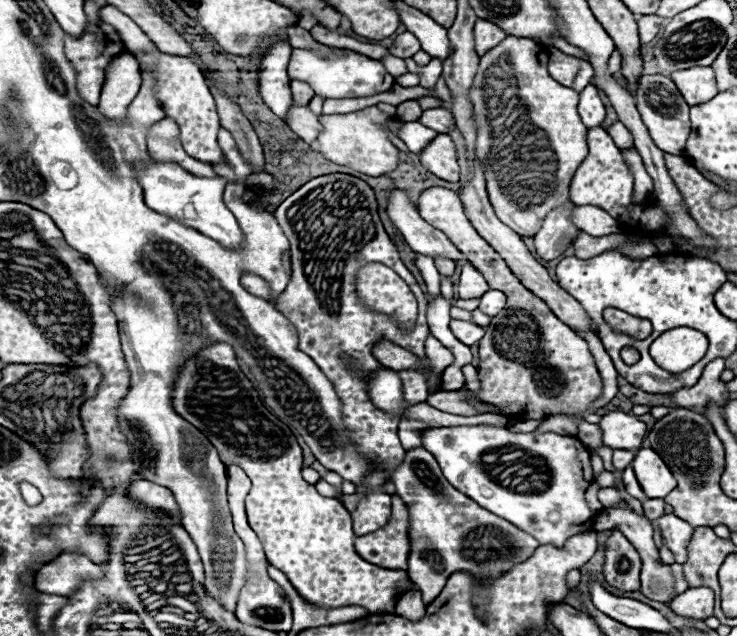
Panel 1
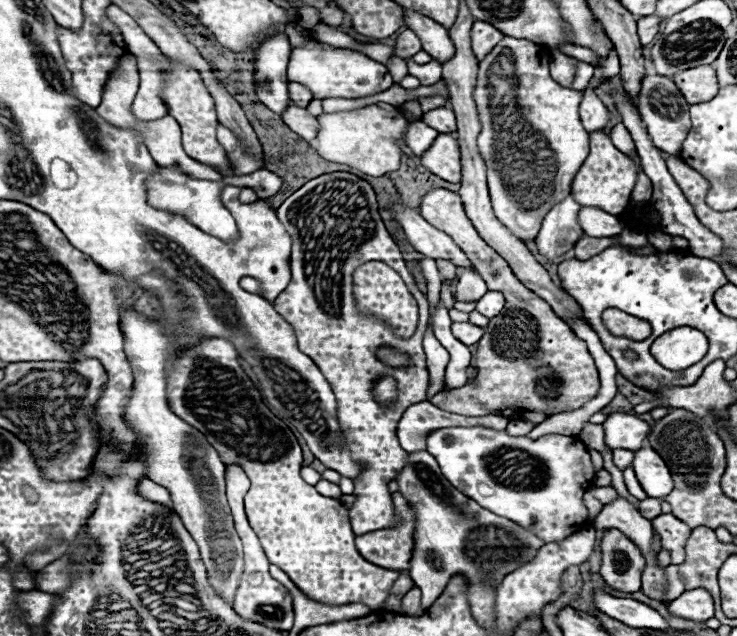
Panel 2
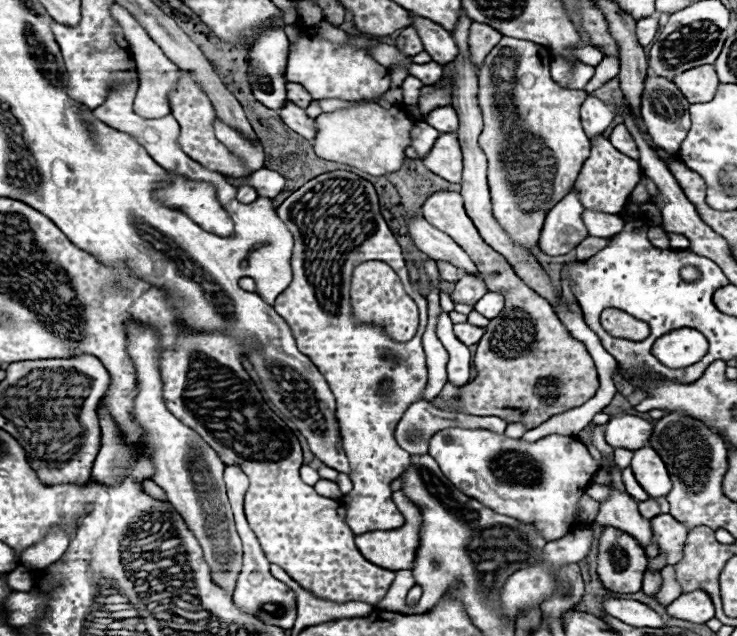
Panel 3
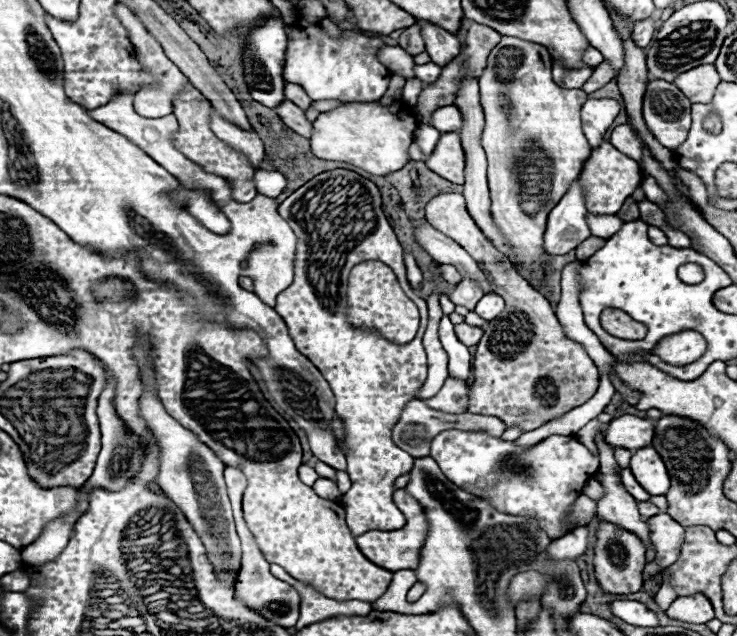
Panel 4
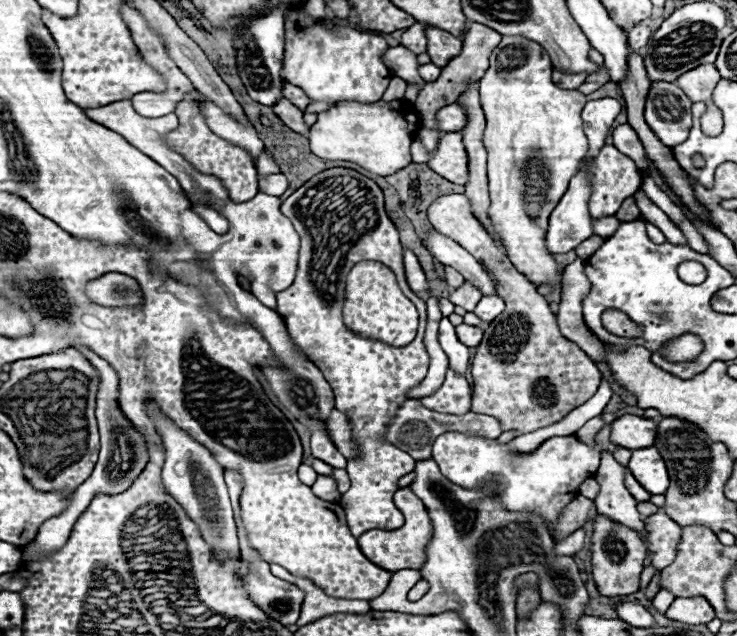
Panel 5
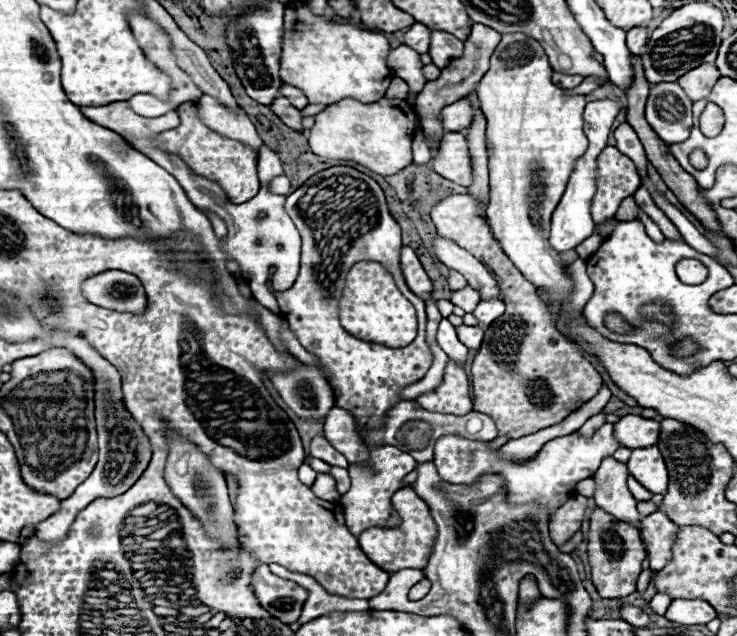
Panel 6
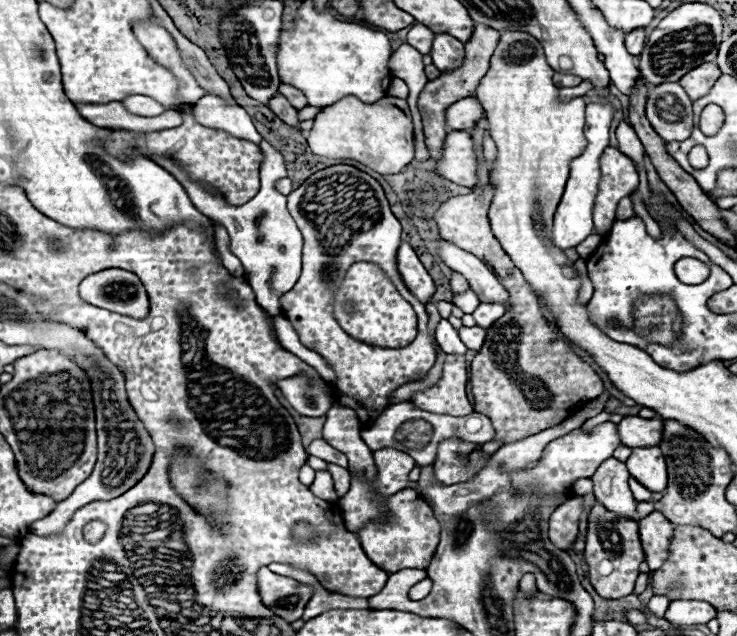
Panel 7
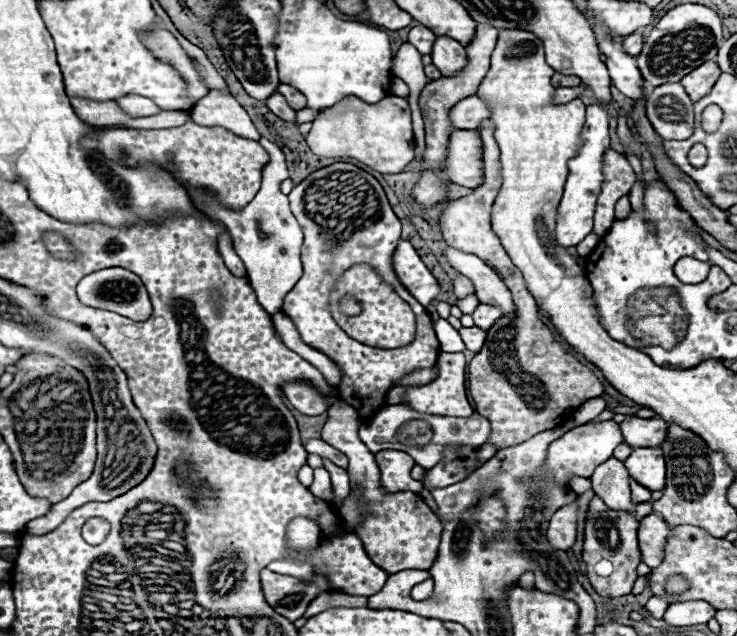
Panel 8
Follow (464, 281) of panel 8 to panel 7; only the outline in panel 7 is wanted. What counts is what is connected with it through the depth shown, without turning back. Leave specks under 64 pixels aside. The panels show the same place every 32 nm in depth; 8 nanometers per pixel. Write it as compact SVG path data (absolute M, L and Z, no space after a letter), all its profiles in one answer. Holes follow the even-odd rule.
M452 272L452 276L450 276L450 288L452 288L452 292L454 292L454 294L458 294L458 292L468 290L468 288L470 288L470 284L468 284L468 280L466 280L462 274Z

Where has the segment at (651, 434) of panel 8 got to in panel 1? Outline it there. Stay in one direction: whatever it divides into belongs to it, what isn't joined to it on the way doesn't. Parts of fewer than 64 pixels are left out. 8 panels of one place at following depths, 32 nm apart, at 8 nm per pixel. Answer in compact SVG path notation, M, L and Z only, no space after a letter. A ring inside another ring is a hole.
M608 412L598 422L602 430L602 444L612 450L640 448L646 436L646 424L626 412Z

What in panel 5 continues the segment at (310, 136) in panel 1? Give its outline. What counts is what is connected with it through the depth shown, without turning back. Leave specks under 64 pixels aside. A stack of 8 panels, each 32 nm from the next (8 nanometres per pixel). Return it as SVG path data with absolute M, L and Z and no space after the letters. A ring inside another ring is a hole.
M278 100L276 106L274 106L274 112L280 116L280 120L292 128L294 132L302 134L302 136L308 136L310 134L310 126L304 122L304 112L300 108L296 108L290 100Z

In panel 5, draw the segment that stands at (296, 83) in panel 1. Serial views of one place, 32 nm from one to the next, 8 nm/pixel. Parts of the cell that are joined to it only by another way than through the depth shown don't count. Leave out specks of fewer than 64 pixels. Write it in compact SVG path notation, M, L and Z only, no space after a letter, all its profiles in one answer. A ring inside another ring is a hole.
M284 84L282 94L284 94L284 98L288 98L292 104L296 104L300 110L306 110L306 106L310 104L308 96L304 94L304 90L298 88L298 86L294 86L294 84Z

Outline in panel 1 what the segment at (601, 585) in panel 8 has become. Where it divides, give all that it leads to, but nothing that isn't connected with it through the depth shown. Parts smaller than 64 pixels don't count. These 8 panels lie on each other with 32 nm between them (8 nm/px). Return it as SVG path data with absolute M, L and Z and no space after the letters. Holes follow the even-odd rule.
M612 530L612 536L606 540L604 548L606 548L606 564L604 564L606 582L610 586L628 592L640 590L642 560L636 548L616 530Z

